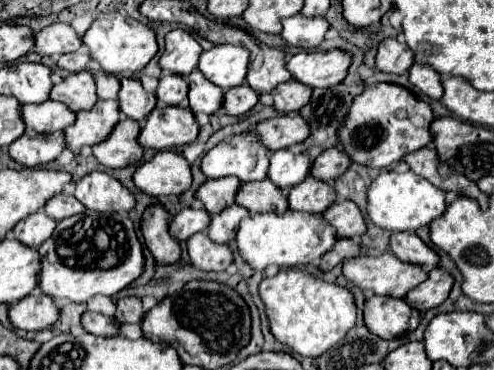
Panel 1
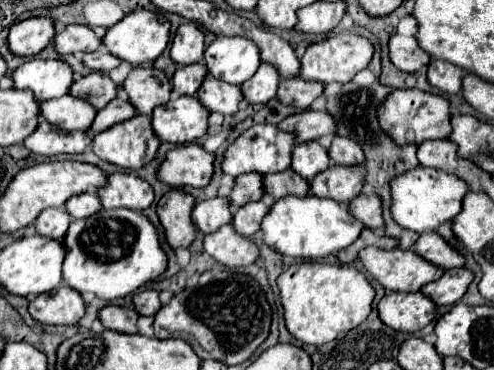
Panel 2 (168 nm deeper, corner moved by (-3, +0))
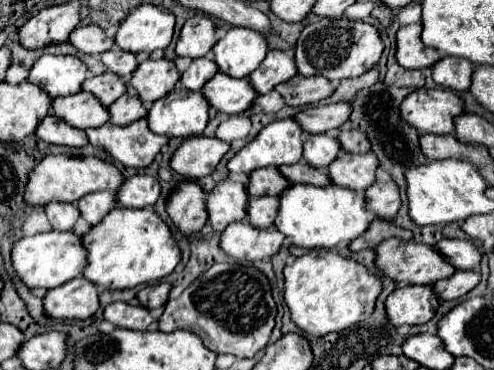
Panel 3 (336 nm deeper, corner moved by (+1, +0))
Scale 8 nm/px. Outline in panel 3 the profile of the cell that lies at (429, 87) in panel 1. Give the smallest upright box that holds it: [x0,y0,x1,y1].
[433,57,473,91]

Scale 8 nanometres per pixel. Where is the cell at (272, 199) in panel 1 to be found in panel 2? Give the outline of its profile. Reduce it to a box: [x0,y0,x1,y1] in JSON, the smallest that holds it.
[263,169,311,199]

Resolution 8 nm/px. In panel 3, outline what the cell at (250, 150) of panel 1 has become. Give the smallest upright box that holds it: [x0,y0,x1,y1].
[227,119,303,173]

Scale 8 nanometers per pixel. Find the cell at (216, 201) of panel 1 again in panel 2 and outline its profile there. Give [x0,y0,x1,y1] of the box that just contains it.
[229,173,265,209]

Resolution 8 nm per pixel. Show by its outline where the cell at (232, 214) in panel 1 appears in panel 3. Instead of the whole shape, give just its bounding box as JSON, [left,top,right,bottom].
[247,197,279,229]

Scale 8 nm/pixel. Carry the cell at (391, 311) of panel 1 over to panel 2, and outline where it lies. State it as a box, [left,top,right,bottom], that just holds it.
[379,291,435,333]

